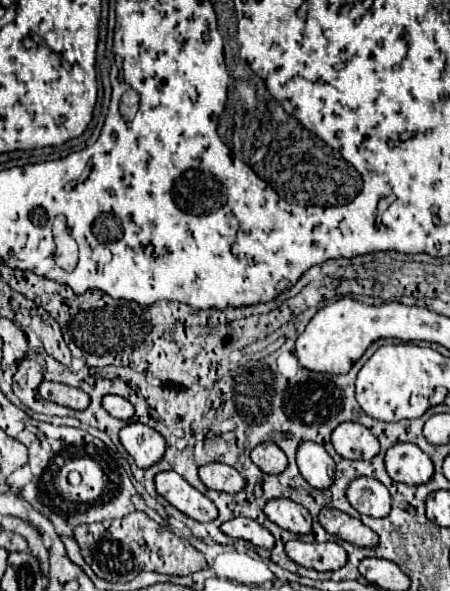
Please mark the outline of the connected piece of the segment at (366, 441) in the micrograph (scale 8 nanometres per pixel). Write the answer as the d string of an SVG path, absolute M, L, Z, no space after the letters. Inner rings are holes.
M340 423L332 433L332 445L344 459L372 459L378 453L378 439L360 423Z

